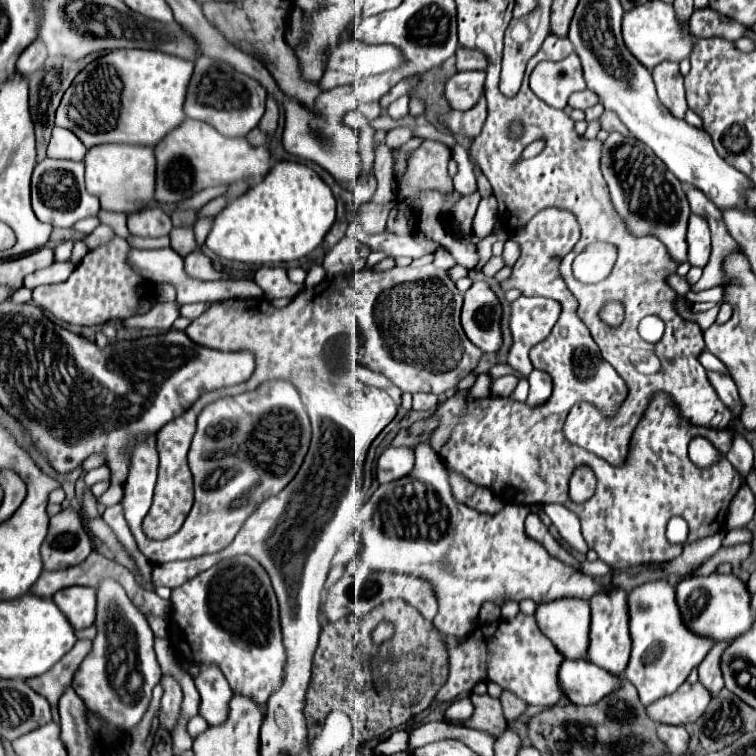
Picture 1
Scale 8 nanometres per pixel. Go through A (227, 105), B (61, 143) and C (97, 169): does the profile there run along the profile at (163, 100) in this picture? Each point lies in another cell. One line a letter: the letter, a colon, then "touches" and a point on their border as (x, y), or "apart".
A: touches (186, 89)
B: touches (74, 134)
C: touches (106, 143)

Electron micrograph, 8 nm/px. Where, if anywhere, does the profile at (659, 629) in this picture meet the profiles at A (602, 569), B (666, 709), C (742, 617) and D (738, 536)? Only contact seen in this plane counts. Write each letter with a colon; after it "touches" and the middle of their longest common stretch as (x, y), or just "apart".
A: apart
B: touches (666, 695)
C: touches (684, 623)
D: apart

